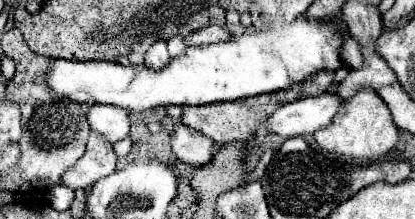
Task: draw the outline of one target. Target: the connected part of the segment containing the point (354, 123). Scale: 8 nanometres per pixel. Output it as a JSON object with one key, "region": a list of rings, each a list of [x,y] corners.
{"region":[[[361,89],[351,99],[347,99],[333,117],[333,121],[327,127],[315,131],[313,137],[319,143],[319,147],[323,147],[325,151],[337,155],[349,155],[353,159],[371,159],[377,155],[385,155],[395,147],[397,131],[399,129],[393,125],[385,101],[373,89]]]}

